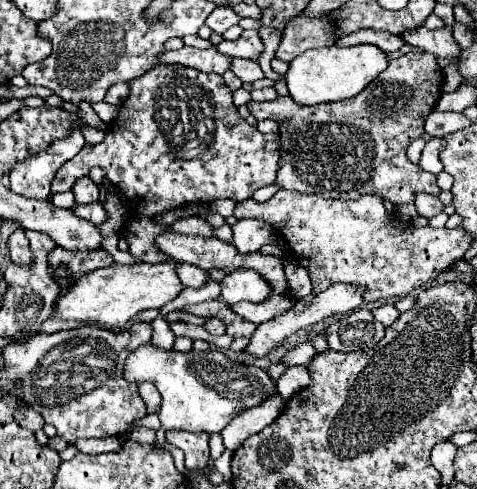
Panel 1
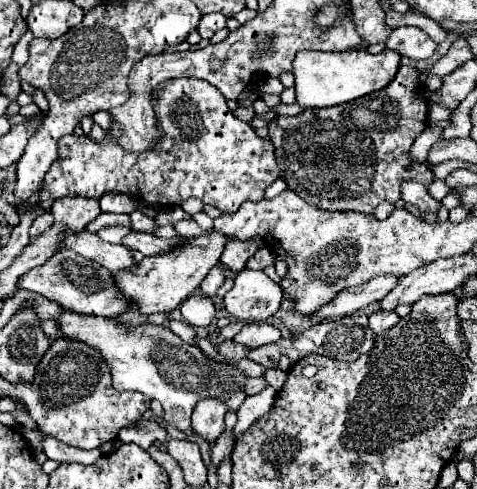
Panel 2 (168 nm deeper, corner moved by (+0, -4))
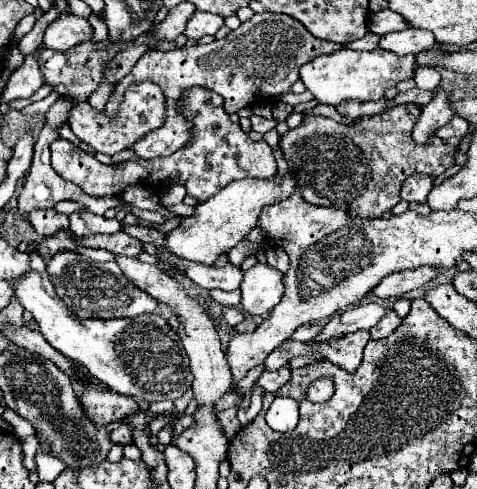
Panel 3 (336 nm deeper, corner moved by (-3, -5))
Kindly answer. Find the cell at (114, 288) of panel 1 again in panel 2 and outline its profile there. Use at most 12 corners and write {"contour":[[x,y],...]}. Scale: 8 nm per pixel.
{"contour":[[226,236],[188,238],[174,252],[118,270],[140,314],[178,308],[218,264]]}

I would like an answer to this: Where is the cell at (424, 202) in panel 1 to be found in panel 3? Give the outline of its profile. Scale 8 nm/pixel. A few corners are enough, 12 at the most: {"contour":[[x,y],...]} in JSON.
{"contour":[[415,173],[405,181],[401,197],[425,203],[433,177]]}

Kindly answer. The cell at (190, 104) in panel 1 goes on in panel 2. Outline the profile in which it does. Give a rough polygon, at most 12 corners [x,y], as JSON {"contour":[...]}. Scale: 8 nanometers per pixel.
{"contour":[[166,80],[164,138],[64,136],[40,200],[122,192],[234,212],[280,176],[218,88]]}

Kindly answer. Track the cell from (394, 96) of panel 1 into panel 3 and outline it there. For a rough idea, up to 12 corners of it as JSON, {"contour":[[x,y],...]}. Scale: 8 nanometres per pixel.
{"contour":[[415,103],[281,135],[307,203],[381,217],[413,173],[457,148],[417,147]]}

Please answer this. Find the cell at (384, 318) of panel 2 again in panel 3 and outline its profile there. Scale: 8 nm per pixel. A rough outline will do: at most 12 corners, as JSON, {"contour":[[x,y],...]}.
{"contour":[[393,309],[381,317],[369,333],[373,339],[391,335],[399,325]]}

